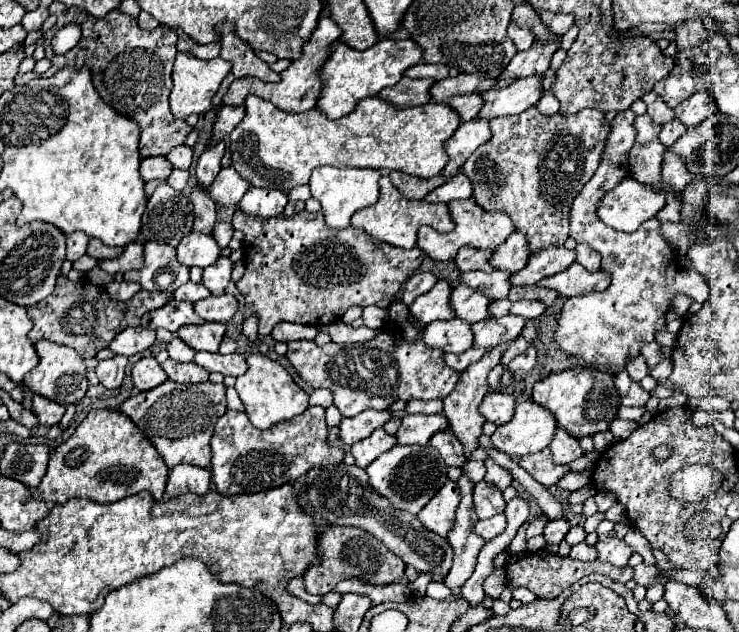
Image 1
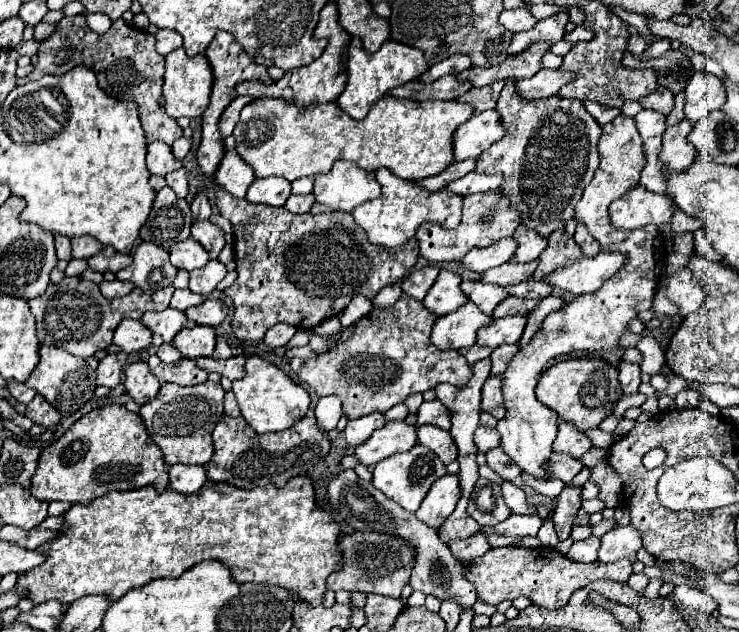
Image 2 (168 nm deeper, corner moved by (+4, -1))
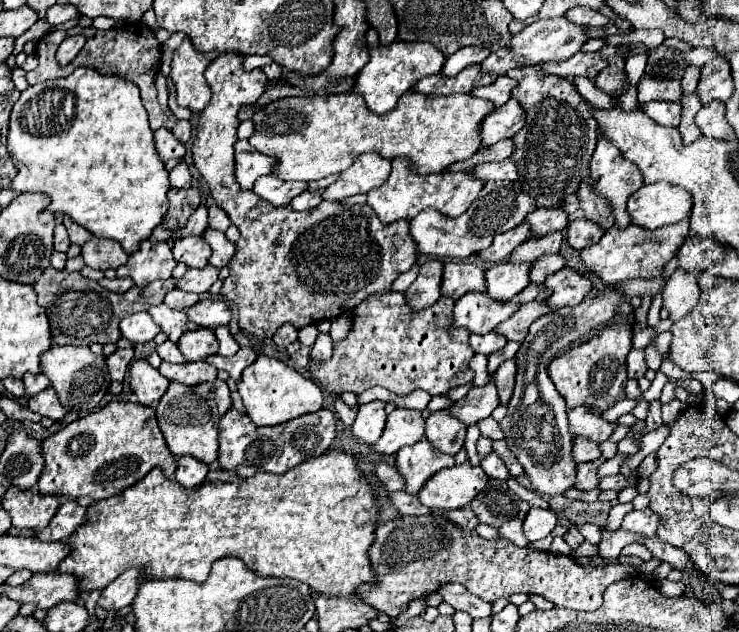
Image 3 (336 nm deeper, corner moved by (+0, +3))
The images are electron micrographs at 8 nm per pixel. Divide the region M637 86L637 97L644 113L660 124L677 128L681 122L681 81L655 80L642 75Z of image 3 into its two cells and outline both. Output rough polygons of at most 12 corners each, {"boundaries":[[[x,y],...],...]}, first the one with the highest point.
{"boundaries":[[[642,75],[637,86],[641,104],[679,102],[679,80],[655,80]],[[647,102],[644,113],[660,124],[677,128],[681,103]]]}

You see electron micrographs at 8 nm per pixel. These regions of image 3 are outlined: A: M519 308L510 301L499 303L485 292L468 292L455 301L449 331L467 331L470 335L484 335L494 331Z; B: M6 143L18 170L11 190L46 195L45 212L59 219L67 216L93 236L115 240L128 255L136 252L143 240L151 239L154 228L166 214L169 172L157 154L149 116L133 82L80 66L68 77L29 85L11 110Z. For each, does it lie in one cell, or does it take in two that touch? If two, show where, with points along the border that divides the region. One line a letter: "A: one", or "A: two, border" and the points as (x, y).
A: one
B: one

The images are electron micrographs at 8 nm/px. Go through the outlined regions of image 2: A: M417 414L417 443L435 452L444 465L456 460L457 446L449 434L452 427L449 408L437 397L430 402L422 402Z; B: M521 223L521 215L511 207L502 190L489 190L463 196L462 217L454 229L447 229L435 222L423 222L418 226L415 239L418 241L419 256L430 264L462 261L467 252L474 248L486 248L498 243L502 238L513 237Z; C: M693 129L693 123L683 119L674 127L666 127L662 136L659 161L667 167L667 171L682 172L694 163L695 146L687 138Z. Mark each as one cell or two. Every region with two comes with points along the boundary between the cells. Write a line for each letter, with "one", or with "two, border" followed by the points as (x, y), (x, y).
A: two, border (417, 427), (420, 424), (430, 423), (448, 431)
B: one
C: one

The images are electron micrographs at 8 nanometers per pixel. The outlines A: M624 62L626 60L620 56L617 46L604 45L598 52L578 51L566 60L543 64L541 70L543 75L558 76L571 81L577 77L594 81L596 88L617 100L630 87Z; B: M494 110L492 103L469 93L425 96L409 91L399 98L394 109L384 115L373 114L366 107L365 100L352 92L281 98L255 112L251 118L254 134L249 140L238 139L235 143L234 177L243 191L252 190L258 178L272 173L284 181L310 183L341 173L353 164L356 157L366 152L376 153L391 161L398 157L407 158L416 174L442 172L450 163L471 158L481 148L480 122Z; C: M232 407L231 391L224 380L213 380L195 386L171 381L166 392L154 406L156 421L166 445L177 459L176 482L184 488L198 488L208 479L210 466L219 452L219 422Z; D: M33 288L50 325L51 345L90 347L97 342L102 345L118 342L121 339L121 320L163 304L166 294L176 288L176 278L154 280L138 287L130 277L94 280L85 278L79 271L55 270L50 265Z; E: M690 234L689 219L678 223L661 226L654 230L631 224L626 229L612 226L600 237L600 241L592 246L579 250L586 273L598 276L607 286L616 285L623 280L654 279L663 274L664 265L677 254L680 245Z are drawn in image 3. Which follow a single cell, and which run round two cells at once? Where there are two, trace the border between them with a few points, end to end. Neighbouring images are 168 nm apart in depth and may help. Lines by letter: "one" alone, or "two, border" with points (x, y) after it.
A: two, border (597, 52), (597, 55), (606, 64), (593, 80)
B: two, border (248, 140), (247, 142), (253, 148), (274, 159), (272, 172)
C: two, border (176, 458), (187, 454), (203, 461), (209, 466)
D: two, border (96, 281), (108, 290), (117, 293), (122, 293), (134, 285)
E: one

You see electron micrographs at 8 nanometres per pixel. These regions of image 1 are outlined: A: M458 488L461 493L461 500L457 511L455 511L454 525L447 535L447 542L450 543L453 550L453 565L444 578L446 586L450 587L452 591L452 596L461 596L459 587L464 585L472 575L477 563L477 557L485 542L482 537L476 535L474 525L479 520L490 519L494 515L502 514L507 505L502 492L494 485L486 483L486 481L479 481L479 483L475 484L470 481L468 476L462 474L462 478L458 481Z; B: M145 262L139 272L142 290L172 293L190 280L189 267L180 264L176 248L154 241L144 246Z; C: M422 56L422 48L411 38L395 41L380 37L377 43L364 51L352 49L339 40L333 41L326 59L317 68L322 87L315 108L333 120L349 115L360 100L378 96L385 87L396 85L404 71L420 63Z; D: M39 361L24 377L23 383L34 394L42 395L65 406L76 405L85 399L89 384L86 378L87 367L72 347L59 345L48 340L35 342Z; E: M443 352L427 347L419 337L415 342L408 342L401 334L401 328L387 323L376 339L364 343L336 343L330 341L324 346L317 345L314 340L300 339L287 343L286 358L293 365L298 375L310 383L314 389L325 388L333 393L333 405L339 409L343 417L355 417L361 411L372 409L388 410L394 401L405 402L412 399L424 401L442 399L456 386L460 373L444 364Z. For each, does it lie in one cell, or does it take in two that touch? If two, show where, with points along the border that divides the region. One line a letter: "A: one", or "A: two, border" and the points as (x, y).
A: two, border (474, 483), (472, 487), (472, 506), (478, 520)
B: one
C: one
D: one
E: one

